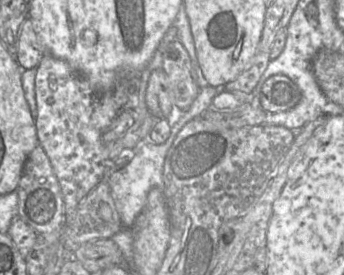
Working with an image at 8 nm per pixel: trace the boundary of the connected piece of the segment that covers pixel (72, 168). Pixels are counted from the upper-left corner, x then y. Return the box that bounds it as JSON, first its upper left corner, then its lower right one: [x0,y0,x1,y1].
[36,53,133,221]

